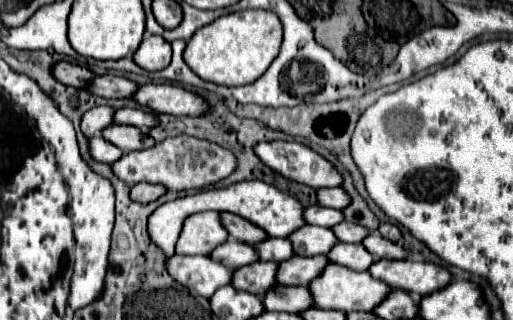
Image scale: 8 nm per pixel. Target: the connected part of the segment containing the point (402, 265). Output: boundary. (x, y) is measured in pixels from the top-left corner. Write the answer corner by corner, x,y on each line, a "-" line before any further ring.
381,259
371,265
371,275
379,277
395,289
405,289
415,299
423,299
439,289
445,289
451,283
451,273
435,263
417,263
417,261
389,261

